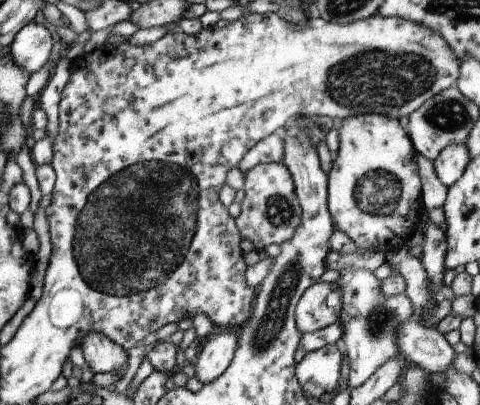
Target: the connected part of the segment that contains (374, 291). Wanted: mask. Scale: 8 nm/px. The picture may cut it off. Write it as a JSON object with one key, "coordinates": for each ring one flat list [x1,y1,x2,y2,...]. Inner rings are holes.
{"coordinates":[[344,268,338,271,339,277,336,280,341,294,341,312,337,323,342,326,342,336,337,343,341,356,346,356,349,361,348,389,356,388,364,384,365,380,384,364,388,358,396,355,398,344,396,344,396,330,400,328,402,322,406,322,412,315,412,306,408,297,402,294,394,296,382,296,380,292,380,282,370,270,362,268]]}

